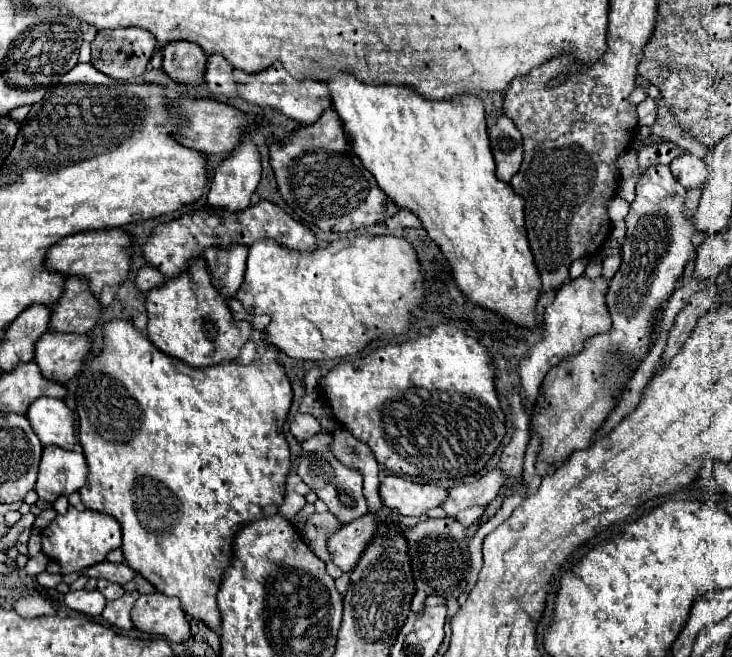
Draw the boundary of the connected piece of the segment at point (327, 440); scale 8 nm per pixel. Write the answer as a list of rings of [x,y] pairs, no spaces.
[[[320,431],[318,435],[302,441],[300,445],[304,451],[326,451],[330,447],[330,443],[332,443],[332,435],[326,431]]]

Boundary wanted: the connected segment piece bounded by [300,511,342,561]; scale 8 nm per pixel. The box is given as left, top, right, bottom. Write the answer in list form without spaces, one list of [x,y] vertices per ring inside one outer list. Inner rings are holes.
[[[314,513],[308,523],[302,529],[302,539],[310,545],[310,549],[322,559],[322,561],[330,561],[330,553],[328,553],[328,537],[334,533],[334,529],[340,529],[342,521],[338,521],[336,517],[332,517],[332,513]]]

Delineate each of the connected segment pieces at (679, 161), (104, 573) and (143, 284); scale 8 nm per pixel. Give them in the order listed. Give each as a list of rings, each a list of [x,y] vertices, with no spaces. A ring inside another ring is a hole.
[[[682,155],[670,163],[670,169],[672,169],[672,175],[680,181],[680,185],[684,185],[684,189],[704,187],[710,177],[710,169],[704,159],[684,161],[684,155]]]
[[[102,561],[98,565],[92,565],[88,569],[82,571],[82,575],[86,577],[94,577],[94,579],[106,579],[112,583],[128,583],[136,573],[126,565],[126,563],[110,563],[110,561]]]
[[[146,267],[146,269],[140,269],[140,273],[136,275],[136,287],[142,293],[148,293],[148,289],[154,289],[154,285],[162,285],[164,279],[166,277],[156,267]]]

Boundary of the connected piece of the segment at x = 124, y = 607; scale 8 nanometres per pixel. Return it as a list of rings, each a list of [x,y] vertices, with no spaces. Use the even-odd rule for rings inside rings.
[[[128,591],[128,593],[124,593],[120,599],[108,601],[102,617],[104,617],[110,625],[114,625],[114,627],[118,627],[118,629],[122,629],[122,631],[130,631],[130,629],[132,629],[130,611],[132,611],[132,605],[136,603],[138,597],[140,597],[140,593]]]

